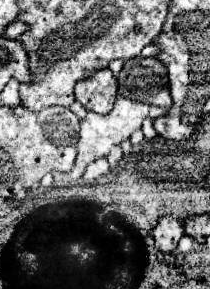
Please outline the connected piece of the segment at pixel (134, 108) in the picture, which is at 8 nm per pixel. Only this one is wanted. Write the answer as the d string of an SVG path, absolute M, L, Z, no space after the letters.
M118 97L116 99L116 105L114 109L108 113L108 115L98 115L94 111L88 111L88 115L80 121L80 139L78 139L78 157L76 157L76 165L72 169L70 175L66 175L68 181L78 181L86 169L88 163L100 159L100 157L108 157L110 149L114 145L120 145L122 141L130 139L130 135L134 131L138 131L142 127L142 121L144 119L156 119L160 115L166 115L168 109L162 109L162 107L154 107L154 105L148 105L148 103L140 103L140 101L130 101L126 97Z

